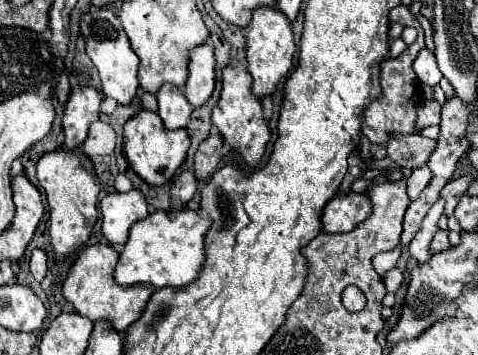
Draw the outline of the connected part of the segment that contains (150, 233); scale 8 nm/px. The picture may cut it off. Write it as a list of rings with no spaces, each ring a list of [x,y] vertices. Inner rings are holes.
[[[190,208],[156,210],[136,222],[120,254],[114,278],[120,286],[152,284],[154,288],[190,284],[204,264],[204,236],[212,220]]]

